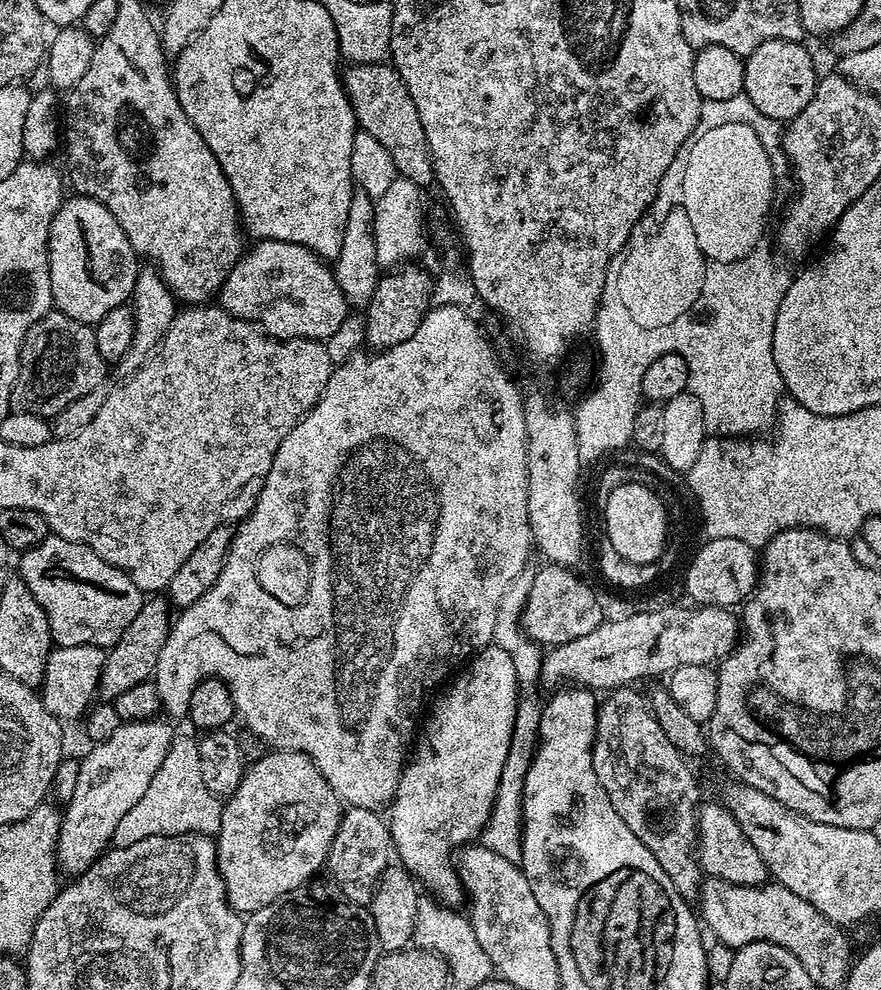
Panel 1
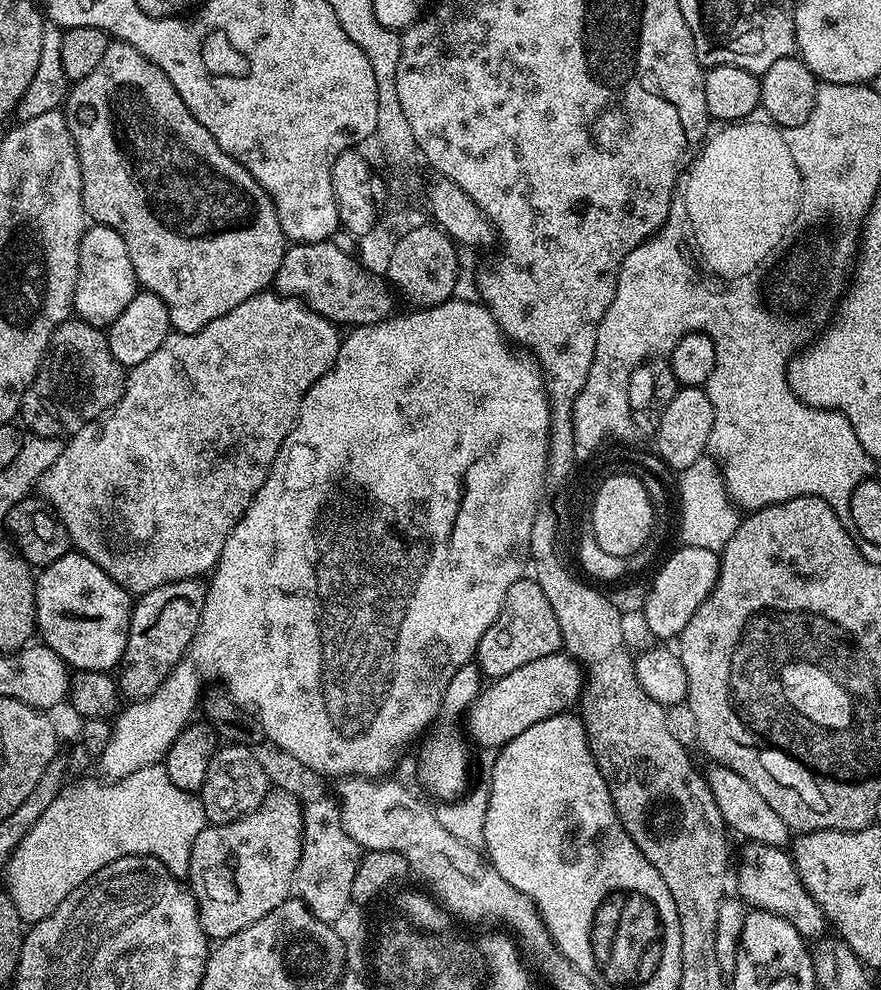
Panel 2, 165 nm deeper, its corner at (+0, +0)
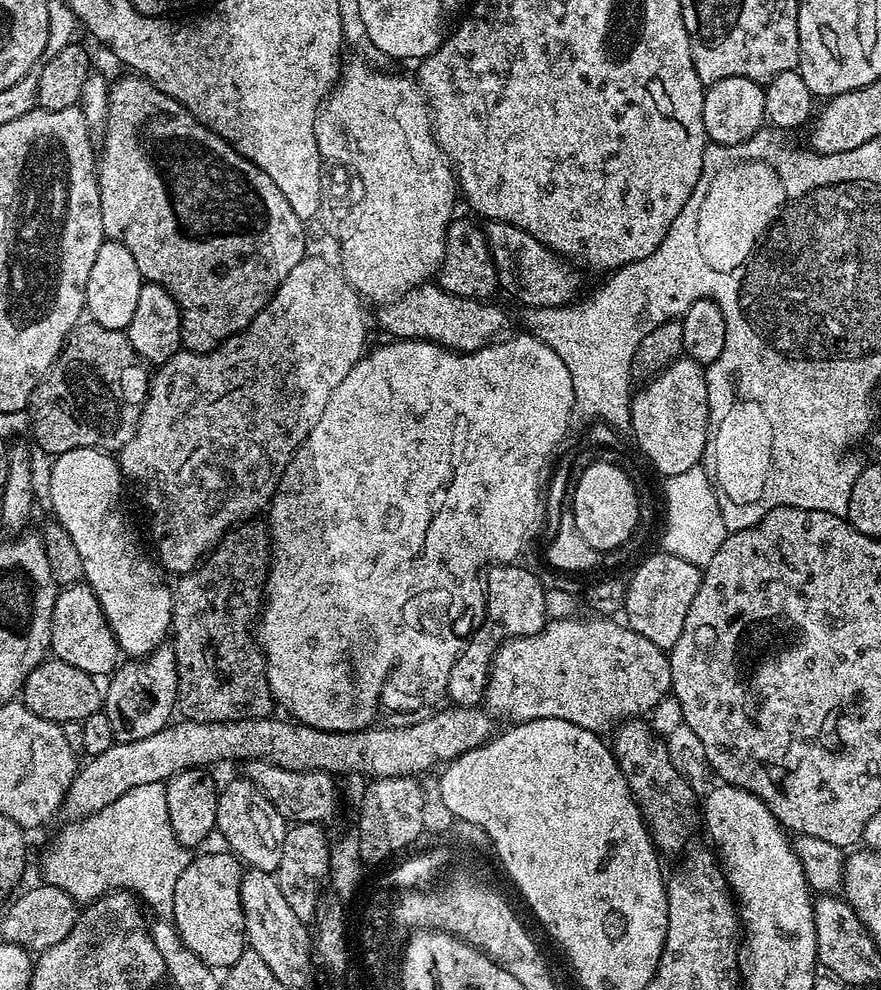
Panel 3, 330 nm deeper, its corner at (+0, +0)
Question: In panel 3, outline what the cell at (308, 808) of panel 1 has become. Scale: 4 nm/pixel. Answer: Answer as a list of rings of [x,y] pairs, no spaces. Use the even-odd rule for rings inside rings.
[[[223,851],[224,852],[208,852],[205,854],[205,856],[193,855],[191,859],[189,859],[188,864],[182,870],[182,874],[178,874],[178,882],[174,886],[174,918],[171,921],[171,923],[174,925],[174,930],[178,933],[184,945],[192,950],[194,954],[196,954],[198,958],[200,958],[202,962],[206,964],[206,966],[210,966],[211,968],[217,970],[227,970],[228,968],[234,966],[239,956],[246,949],[243,908],[239,896],[242,864],[231,851]]]

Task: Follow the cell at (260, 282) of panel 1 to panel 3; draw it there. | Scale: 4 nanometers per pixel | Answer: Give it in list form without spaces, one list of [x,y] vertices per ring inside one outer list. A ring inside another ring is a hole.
[[[429,282],[410,290],[398,300],[381,303],[376,316],[374,312],[374,320],[389,332],[389,337],[397,340],[430,340],[449,350],[476,352],[509,331],[507,314],[492,303],[496,302],[455,296],[441,288],[439,283]]]

